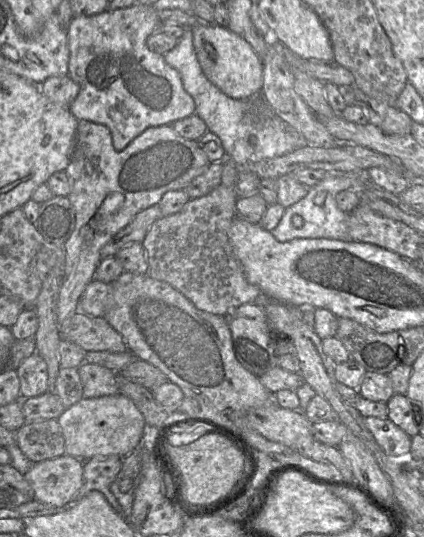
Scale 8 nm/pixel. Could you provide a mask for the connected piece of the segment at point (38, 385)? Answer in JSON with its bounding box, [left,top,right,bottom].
[16,353,48,400]

